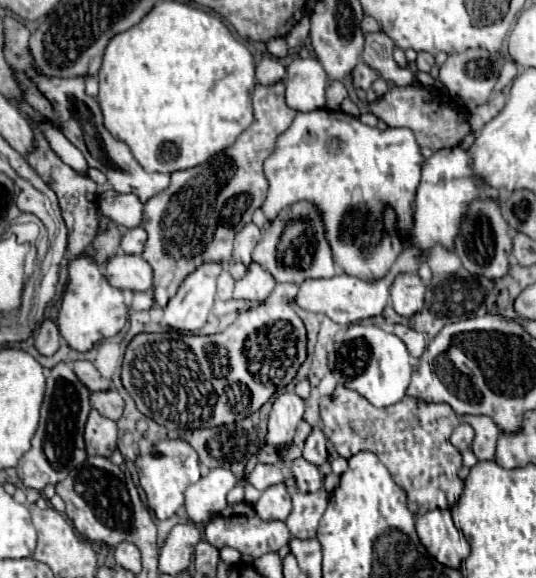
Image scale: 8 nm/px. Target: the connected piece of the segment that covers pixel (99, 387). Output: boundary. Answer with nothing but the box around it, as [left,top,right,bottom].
[73,361,113,391]

